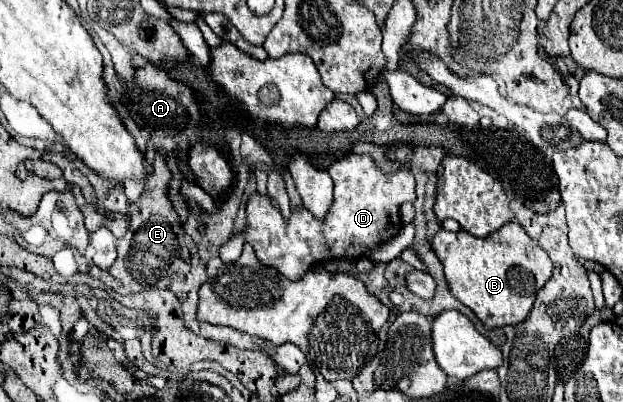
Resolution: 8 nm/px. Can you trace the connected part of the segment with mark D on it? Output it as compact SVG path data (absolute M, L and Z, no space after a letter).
M345 154L343 158L333 160L327 166L329 176L333 178L335 184L335 200L327 212L325 218L315 218L307 208L299 206L291 212L289 220L281 218L281 210L277 206L271 204L271 200L267 196L261 194L251 194L247 200L247 208L245 208L245 228L241 232L235 232L221 248L219 248L219 258L223 262L235 262L235 258L239 258L243 244L251 244L255 248L257 258L267 264L267 266L275 266L283 276L291 278L291 280L299 280L307 268L315 262L325 262L331 258L345 258L345 260L359 260L367 254L367 250L395 238L399 234L399 230L403 228L403 220L401 220L401 204L405 202L413 202L415 200L415 176L407 166L401 166L397 172L385 174L383 170L377 168L375 160L371 156L357 156L357 154Z

